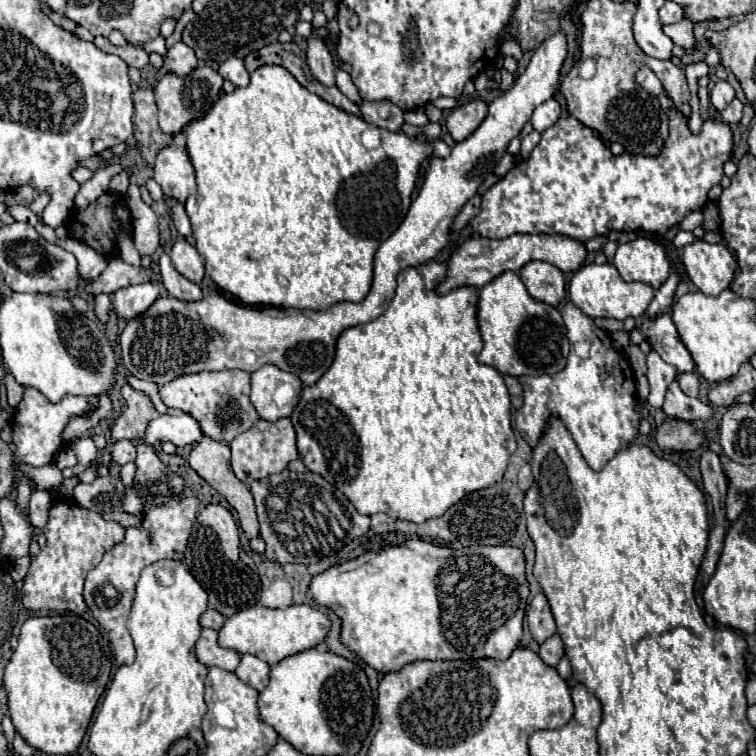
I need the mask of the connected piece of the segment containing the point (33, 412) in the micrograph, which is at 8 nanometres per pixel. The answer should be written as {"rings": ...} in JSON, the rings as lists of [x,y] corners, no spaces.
{"rings":[[[27,387],[21,403],[17,405],[17,413],[13,417],[13,443],[15,443],[15,457],[21,463],[29,463],[35,467],[41,467],[45,463],[51,463],[57,451],[61,449],[61,431],[67,425],[69,417],[81,415],[85,409],[97,405],[97,399],[91,397],[73,397],[67,395],[59,405],[49,403],[37,389]]]}

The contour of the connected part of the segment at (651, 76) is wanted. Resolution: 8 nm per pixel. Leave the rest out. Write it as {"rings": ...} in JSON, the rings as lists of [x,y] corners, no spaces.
{"rings":[[[641,67],[635,75],[637,85],[659,99],[661,107],[669,115],[669,137],[665,147],[657,157],[643,157],[633,153],[613,155],[609,149],[595,149],[595,133],[585,127],[573,115],[561,117],[553,127],[541,133],[539,145],[531,151],[525,167],[513,167],[503,179],[499,179],[481,201],[481,211],[469,221],[471,229],[487,239],[505,239],[515,233],[559,233],[579,241],[587,241],[595,235],[607,235],[609,231],[653,231],[667,233],[673,225],[691,213],[703,209],[707,203],[707,193],[713,185],[719,185],[723,177],[723,165],[731,159],[733,151],[733,133],[727,123],[717,119],[705,119],[699,133],[691,133],[687,117],[679,113],[673,105],[673,99],[665,93],[659,77],[649,69]]]}

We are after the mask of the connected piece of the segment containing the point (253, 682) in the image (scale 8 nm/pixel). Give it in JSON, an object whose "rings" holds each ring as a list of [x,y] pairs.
{"rings":[[[243,655],[239,667],[235,669],[235,675],[243,683],[255,687],[257,691],[263,691],[267,687],[267,683],[269,683],[269,671],[271,671],[269,663],[261,661],[255,655]]]}

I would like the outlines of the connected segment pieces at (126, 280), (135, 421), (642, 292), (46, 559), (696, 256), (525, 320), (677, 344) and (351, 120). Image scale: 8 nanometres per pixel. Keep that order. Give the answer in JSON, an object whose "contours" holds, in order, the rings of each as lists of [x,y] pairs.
{"contours":[[[[115,257],[111,259],[111,263],[105,267],[105,271],[97,277],[85,283],[85,293],[95,297],[99,293],[111,295],[121,287],[129,287],[129,285],[137,285],[143,281],[153,281],[153,271],[151,269],[143,269],[143,267],[131,267],[127,265],[123,259]]],[[[125,385],[121,389],[123,399],[127,403],[127,409],[119,415],[119,419],[115,421],[115,427],[111,431],[113,441],[121,441],[121,439],[141,439],[145,435],[145,427],[157,419],[157,409],[151,403],[151,397],[131,389],[129,385]]],[[[613,263],[605,265],[585,265],[579,271],[573,273],[569,281],[569,297],[571,301],[589,317],[613,317],[613,319],[627,319],[627,317],[643,317],[651,299],[655,295],[655,289],[647,283],[627,283],[621,279]]],[[[61,499],[51,505],[49,521],[43,527],[45,545],[39,555],[31,557],[31,567],[23,581],[23,605],[27,609],[49,611],[73,611],[85,613],[83,581],[91,569],[95,569],[105,551],[125,539],[125,527],[115,521],[105,521],[99,513],[79,507],[69,499]]],[[[703,239],[685,245],[681,261],[689,279],[705,295],[719,295],[725,291],[731,285],[737,269],[737,261],[725,245],[711,245]]],[[[505,271],[479,289],[477,321],[483,337],[483,351],[477,361],[495,367],[501,375],[553,375],[565,367],[569,341],[561,313],[551,305],[531,299],[517,273]]],[[[669,313],[657,315],[655,319],[645,317],[639,325],[639,331],[665,363],[677,367],[677,371],[681,373],[693,373],[693,359],[681,343]]],[[[263,65],[251,73],[251,83],[245,89],[235,89],[233,93],[223,93],[221,99],[213,105],[213,109],[189,127],[185,127],[187,135],[187,151],[191,157],[191,163],[197,173],[197,193],[191,195],[185,201],[187,215],[191,219],[193,227],[193,237],[195,237],[195,247],[199,255],[205,259],[205,271],[209,277],[223,289],[241,299],[247,305],[271,305],[277,308],[294,309],[327,309],[333,303],[339,301],[363,301],[365,295],[369,293],[371,279],[373,279],[373,255],[377,247],[399,227],[403,221],[409,203],[411,203],[411,193],[415,189],[415,179],[419,165],[425,157],[431,157],[433,153],[437,157],[447,157],[449,155],[449,145],[443,143],[441,139],[433,141],[431,145],[419,143],[411,137],[407,137],[403,131],[387,131],[379,129],[381,133],[381,145],[379,149],[365,149],[361,145],[361,133],[373,127],[365,123],[357,115],[349,115],[347,111],[323,101],[315,93],[307,91],[285,67],[279,65]]]]}

